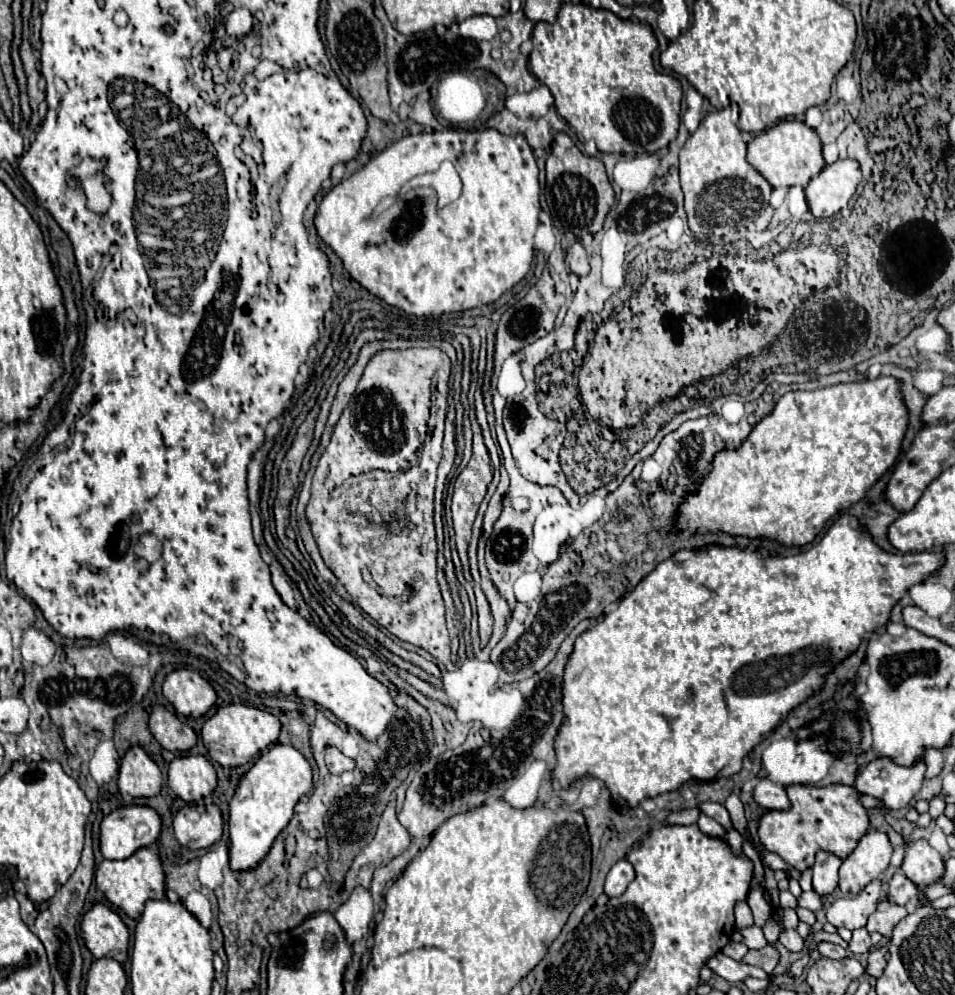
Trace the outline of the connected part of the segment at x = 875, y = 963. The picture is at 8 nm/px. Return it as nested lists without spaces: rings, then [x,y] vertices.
[[[889,942],[883,944],[883,946],[877,946],[877,948],[871,948],[871,950],[869,950],[869,956],[867,956],[867,968],[865,968],[865,972],[867,972],[869,976],[879,978],[879,976],[883,974],[885,962],[887,962],[887,960],[885,960],[887,950],[889,950]]]

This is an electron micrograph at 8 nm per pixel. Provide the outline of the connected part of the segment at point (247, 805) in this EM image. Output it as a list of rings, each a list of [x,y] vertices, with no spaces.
[[[277,744],[263,754],[253,768],[241,778],[235,796],[229,804],[229,860],[231,870],[243,872],[253,870],[267,856],[273,840],[283,832],[283,828],[293,818],[293,808],[301,796],[305,796],[313,786],[311,766],[299,750],[293,746]]]

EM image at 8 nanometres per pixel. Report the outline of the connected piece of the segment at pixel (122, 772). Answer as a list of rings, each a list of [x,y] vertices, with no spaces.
[[[133,746],[121,760],[119,768],[119,792],[133,798],[151,798],[161,792],[161,770],[159,766],[143,752],[143,748]]]

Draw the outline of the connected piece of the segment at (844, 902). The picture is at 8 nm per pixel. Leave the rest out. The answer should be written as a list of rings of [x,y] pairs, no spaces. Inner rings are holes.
[[[873,880],[863,892],[859,892],[855,898],[841,898],[835,900],[827,908],[827,921],[835,928],[845,926],[849,930],[861,928],[867,924],[867,916],[875,912],[877,898],[881,892],[881,882]]]

